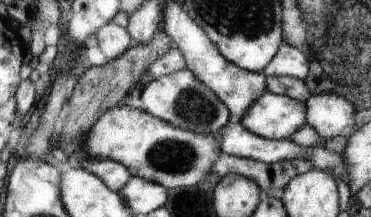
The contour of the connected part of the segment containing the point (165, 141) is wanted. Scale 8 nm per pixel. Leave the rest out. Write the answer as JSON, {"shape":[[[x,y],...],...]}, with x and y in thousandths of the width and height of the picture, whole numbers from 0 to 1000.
{"shape":[[[337,479],[275,521],[261,571],[232,627],[232,705],[267,733],[296,733],[345,765],[358,816],[423,839],[447,871],[518,862],[574,797],[577,760],[596,733],[598,622],[534,618],[412,539],[388,507]]]}

